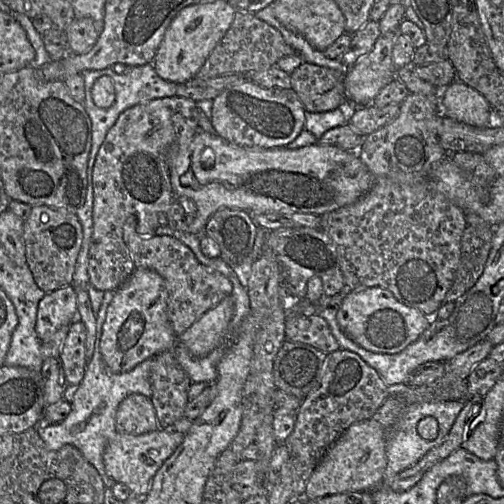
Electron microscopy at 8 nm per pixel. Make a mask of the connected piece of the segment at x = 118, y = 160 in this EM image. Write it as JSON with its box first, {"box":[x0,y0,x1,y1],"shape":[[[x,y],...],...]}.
{"box":[88,96,199,290],"shape":[[[172,96],[154,99],[123,111],[109,129],[96,155],[92,172],[93,233],[88,254],[89,285],[101,290],[116,290],[136,269],[131,252],[124,241],[124,224],[129,216],[136,217],[136,232],[143,237],[154,236],[159,227],[159,214],[166,214],[175,195],[170,182],[170,154],[179,143],[187,142],[199,130],[197,103],[184,97]]]}

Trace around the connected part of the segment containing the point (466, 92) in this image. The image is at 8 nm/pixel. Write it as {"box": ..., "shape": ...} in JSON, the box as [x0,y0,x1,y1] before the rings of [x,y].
{"box":[439,80,493,128],"shape":[[[454,80],[440,93],[439,113],[478,128],[493,123],[492,110],[486,98],[458,80]]]}

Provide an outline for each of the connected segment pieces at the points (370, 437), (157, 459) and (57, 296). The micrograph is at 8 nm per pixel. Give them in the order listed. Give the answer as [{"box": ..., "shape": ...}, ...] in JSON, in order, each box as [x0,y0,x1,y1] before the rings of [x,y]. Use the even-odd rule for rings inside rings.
[{"box":[304,417,387,500],"shape":[[[372,417],[353,423],[328,448],[308,480],[304,500],[346,492],[372,491],[383,480],[387,467],[385,429]]]},{"box":[104,428,184,496],"shape":[[[158,428],[139,435],[117,432],[104,451],[105,472],[115,482],[125,484],[130,489],[131,495],[145,496],[154,475],[183,439],[184,433],[166,428]]]},{"box":[36,285,78,342],"shape":[[[73,285],[48,292],[38,304],[36,333],[41,342],[78,319],[77,291]]]}]

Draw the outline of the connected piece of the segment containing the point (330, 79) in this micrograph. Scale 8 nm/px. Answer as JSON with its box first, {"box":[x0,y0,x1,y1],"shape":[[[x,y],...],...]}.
{"box":[290,62,347,112],"shape":[[[304,62],[290,78],[292,89],[308,112],[332,111],[347,101],[344,73]]]}

